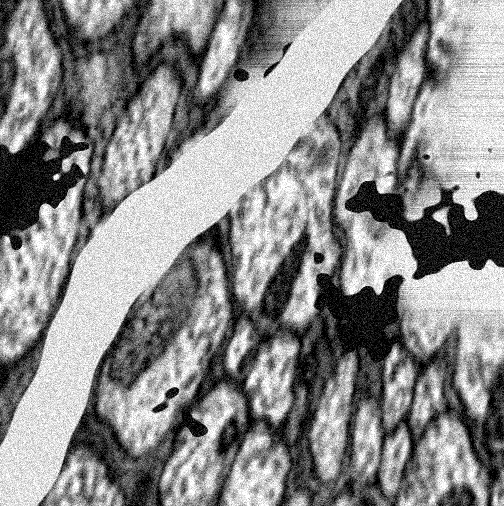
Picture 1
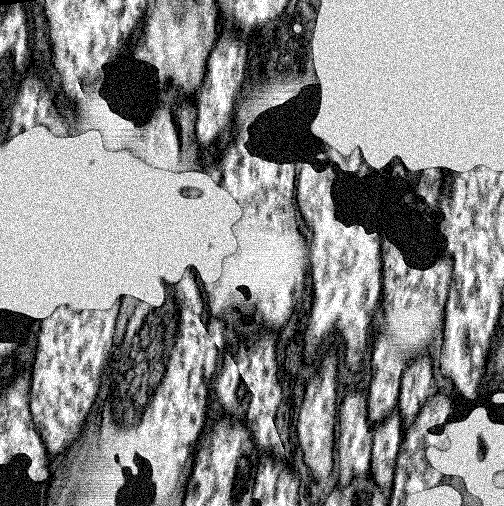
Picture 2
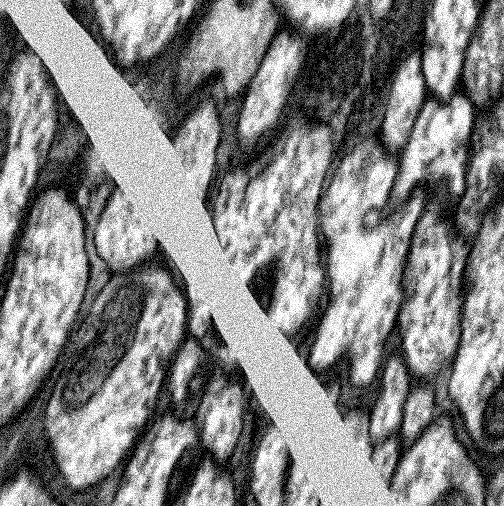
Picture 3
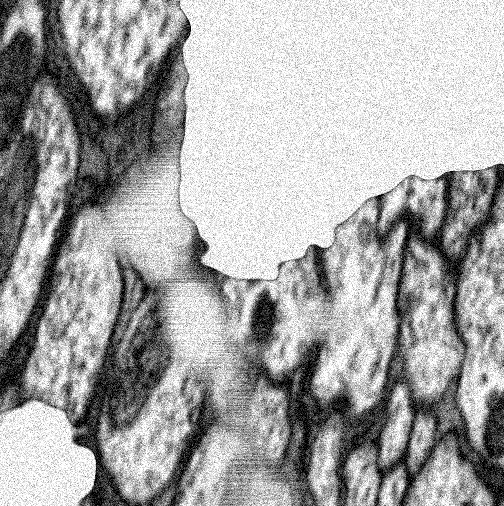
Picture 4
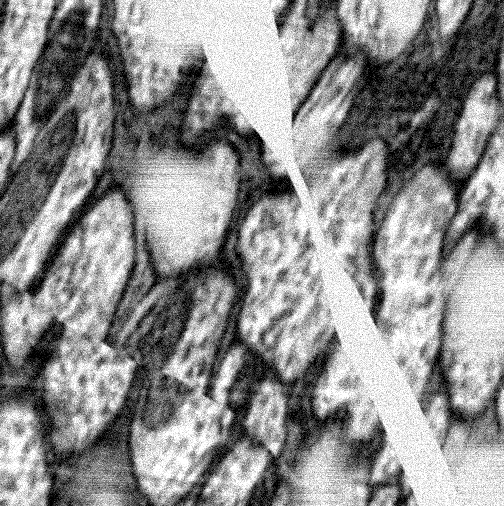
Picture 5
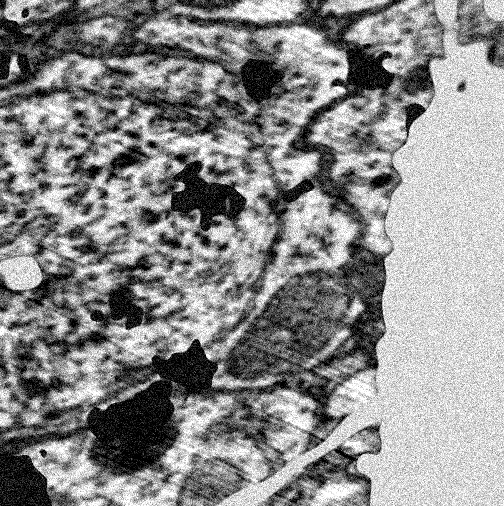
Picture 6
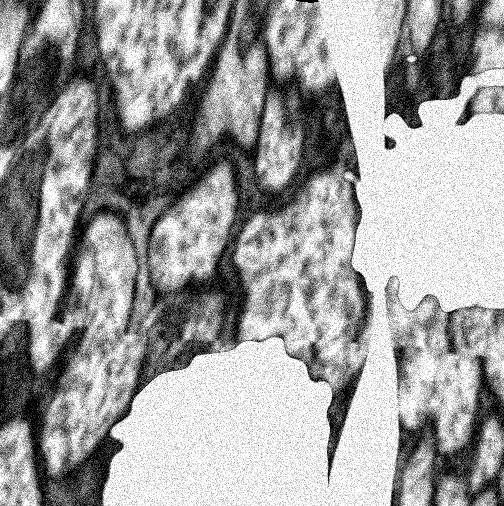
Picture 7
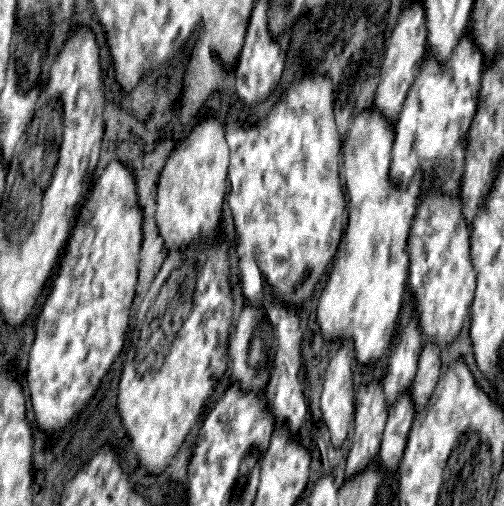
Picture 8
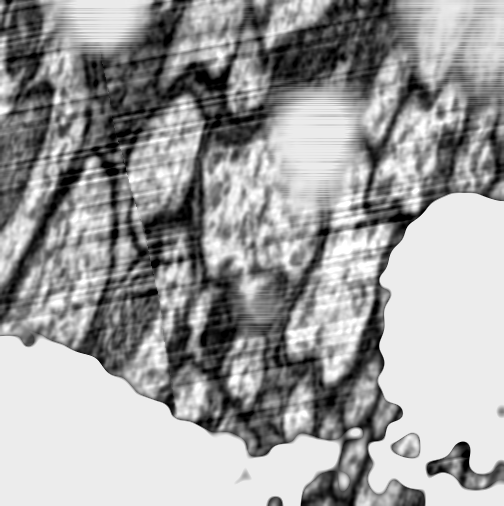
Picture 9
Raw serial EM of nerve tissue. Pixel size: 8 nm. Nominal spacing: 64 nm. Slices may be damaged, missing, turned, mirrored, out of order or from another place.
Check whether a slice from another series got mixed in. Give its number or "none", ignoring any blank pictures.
6

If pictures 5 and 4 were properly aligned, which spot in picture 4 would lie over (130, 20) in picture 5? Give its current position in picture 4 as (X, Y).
(84, 45)

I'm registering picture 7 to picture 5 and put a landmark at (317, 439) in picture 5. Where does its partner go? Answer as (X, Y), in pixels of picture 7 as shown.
(409, 442)

